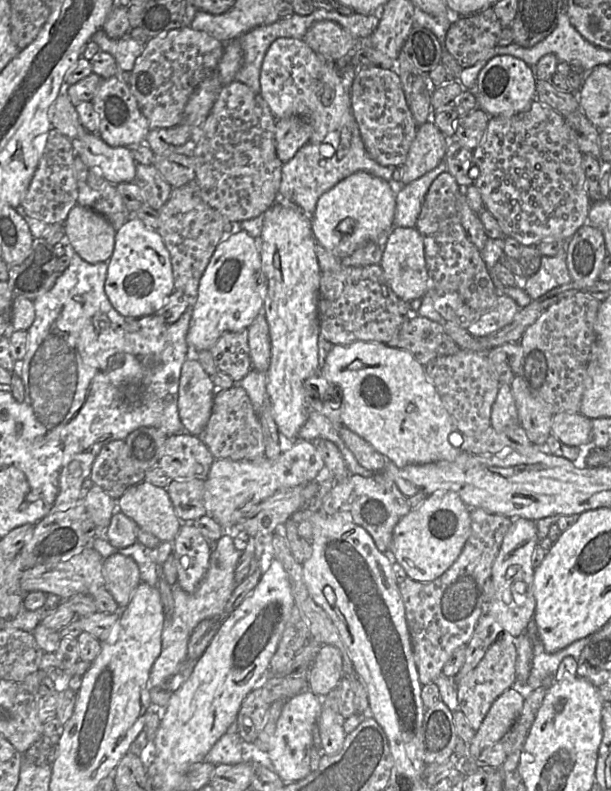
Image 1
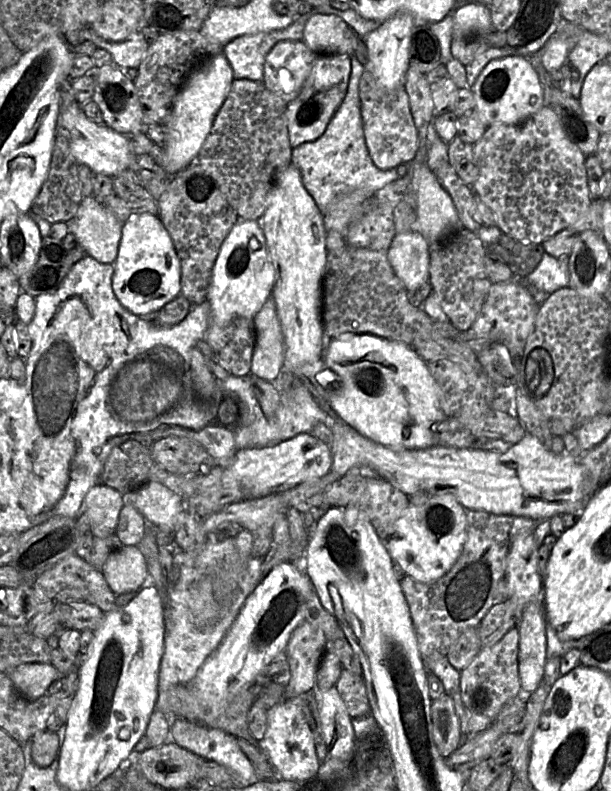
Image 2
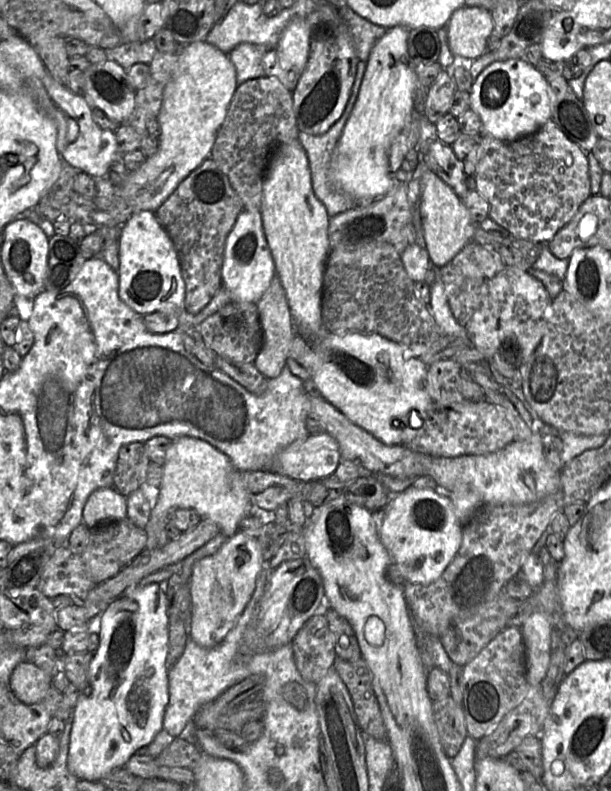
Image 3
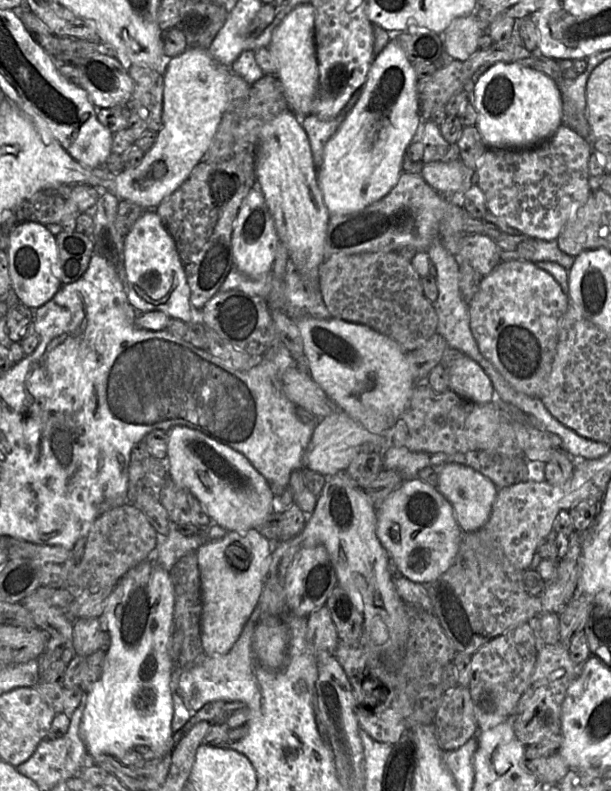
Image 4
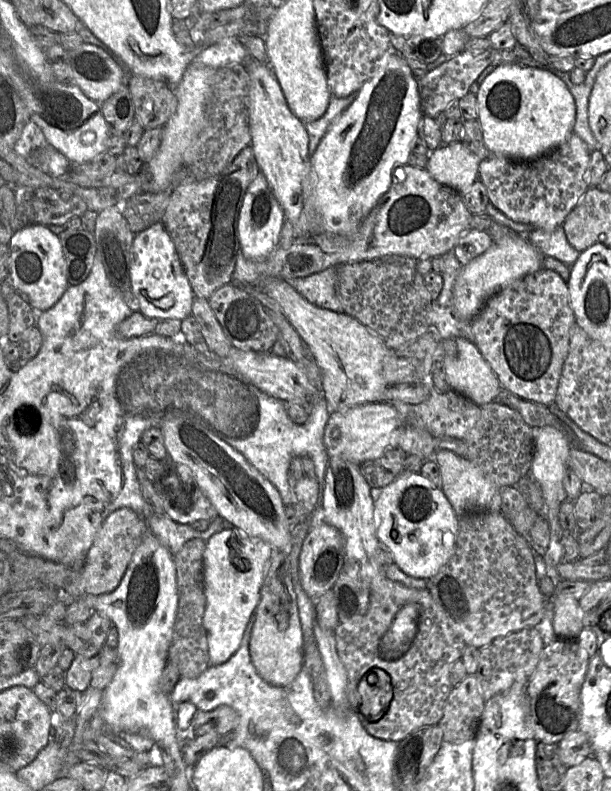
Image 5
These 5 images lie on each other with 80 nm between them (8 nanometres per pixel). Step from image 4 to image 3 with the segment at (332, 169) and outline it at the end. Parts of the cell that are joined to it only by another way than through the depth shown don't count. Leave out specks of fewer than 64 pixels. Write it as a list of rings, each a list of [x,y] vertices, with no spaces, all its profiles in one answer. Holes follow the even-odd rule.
[[[395,26],[375,43],[357,100],[337,144],[333,168],[340,189],[359,202],[383,197],[393,187],[389,148],[416,110],[417,76],[408,54],[408,28]]]

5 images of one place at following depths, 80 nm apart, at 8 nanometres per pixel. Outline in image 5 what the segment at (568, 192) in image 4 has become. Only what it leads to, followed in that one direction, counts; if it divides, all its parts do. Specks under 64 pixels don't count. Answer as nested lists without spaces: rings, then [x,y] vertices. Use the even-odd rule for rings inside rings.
[[[575,132],[554,150],[531,160],[514,160],[495,154],[481,160],[478,179],[485,185],[489,201],[510,219],[546,231],[561,226],[588,190],[586,171],[591,151]]]

